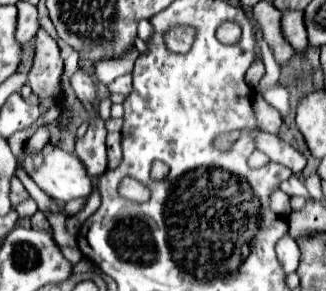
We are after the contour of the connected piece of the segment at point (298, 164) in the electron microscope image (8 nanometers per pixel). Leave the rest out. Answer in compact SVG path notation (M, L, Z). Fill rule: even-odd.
M256 132L256 146L268 154L272 162L278 162L292 170L292 174L300 174L306 166L306 158L294 150L290 144L286 144L282 138L268 134L268 132Z

